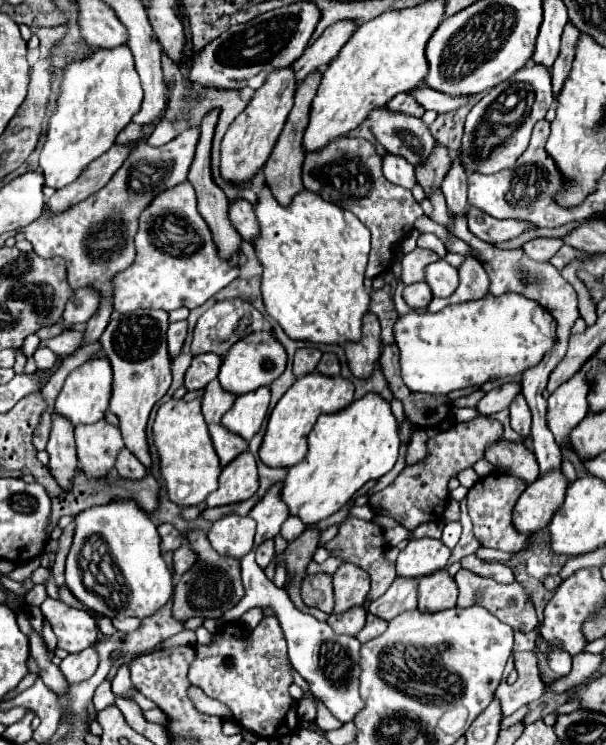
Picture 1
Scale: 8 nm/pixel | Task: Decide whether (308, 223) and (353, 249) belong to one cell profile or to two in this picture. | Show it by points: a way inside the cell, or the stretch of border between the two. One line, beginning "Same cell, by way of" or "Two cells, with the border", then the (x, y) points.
Same cell, by way of (332, 236)

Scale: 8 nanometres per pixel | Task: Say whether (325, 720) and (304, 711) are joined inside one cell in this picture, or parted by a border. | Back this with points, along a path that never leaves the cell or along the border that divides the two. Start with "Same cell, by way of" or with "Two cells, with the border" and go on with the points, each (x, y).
Two cells, with the border (311, 696), (311, 698), (315, 701), (317, 709), (315, 720)

